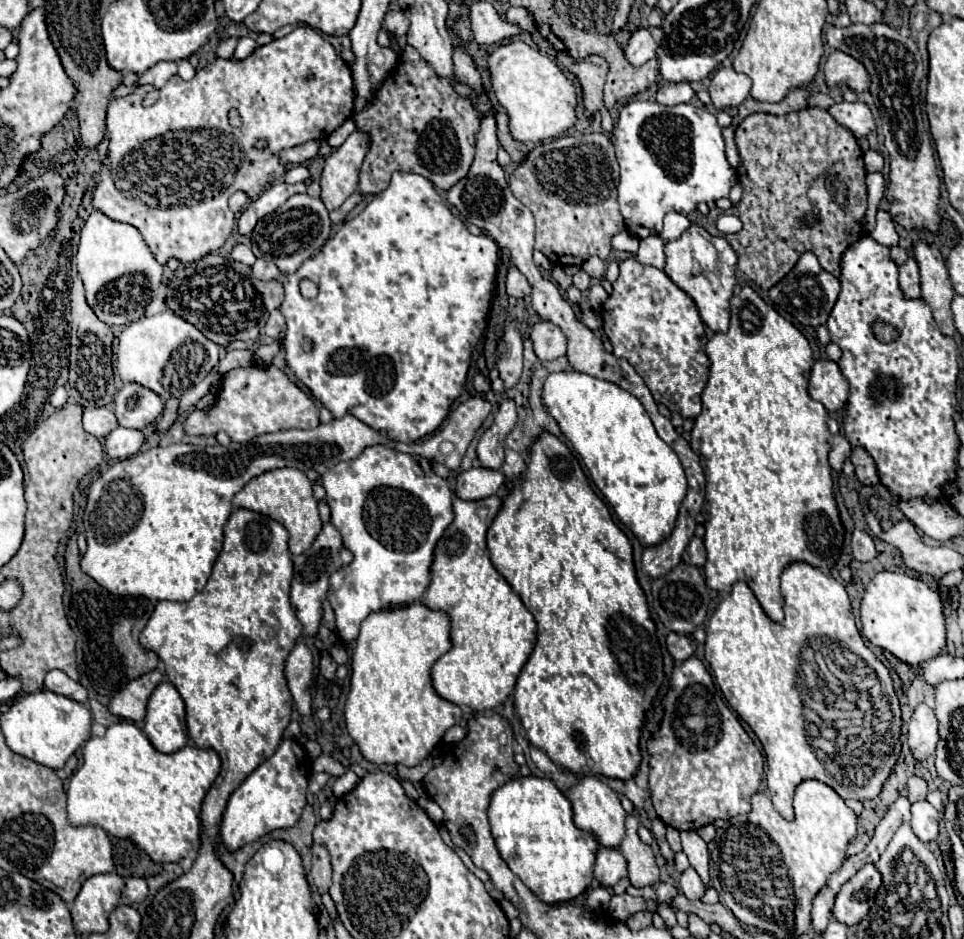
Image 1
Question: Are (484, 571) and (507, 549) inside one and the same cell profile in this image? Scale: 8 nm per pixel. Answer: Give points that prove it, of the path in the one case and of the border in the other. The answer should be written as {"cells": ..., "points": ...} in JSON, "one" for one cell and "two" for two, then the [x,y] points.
{"cells":"two","points":[[499,511],[491,525],[489,525],[486,534],[487,549],[493,567],[505,577],[507,583],[511,585],[517,595]]}

